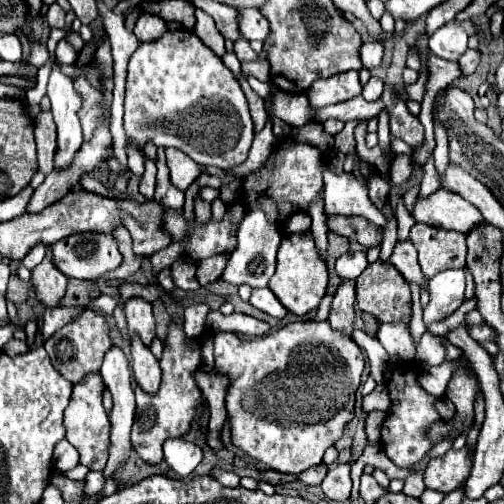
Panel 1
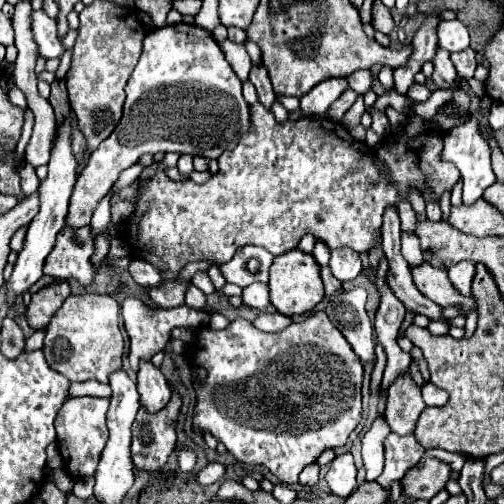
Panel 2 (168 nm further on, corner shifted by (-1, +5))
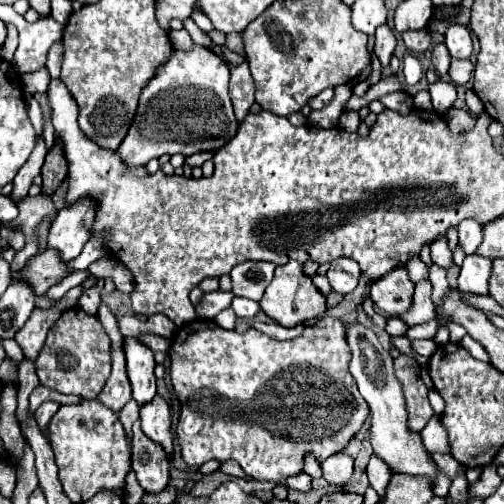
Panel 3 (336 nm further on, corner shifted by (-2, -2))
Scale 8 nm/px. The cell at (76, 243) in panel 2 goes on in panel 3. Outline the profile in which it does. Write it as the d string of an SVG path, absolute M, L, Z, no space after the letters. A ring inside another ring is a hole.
M51 249L31 257L23 265L21 271L11 271L11 279L27 281L37 295L47 293L49 287L53 287L55 283L59 283L67 275L69 275L69 271L67 271L65 263Z

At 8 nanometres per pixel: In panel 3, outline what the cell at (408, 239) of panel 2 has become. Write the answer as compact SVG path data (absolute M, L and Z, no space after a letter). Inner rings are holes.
M423 281L415 285L415 303L411 303L411 311L407 315L397 315L403 323L417 325L435 319L435 305L431 301L431 283Z

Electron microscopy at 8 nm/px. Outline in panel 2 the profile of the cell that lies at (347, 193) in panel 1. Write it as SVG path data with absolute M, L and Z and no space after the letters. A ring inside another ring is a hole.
M478 112L470 114L470 120L462 126L456 126L452 130L448 130L444 134L444 148L442 148L442 160L456 164L456 168L462 174L464 180L464 194L462 200L466 204L472 204L474 200L478 200L484 192L484 188L488 188L490 184L496 182L496 176L492 172L490 166L490 146L486 142L486 138L480 134L480 120L478 120Z

